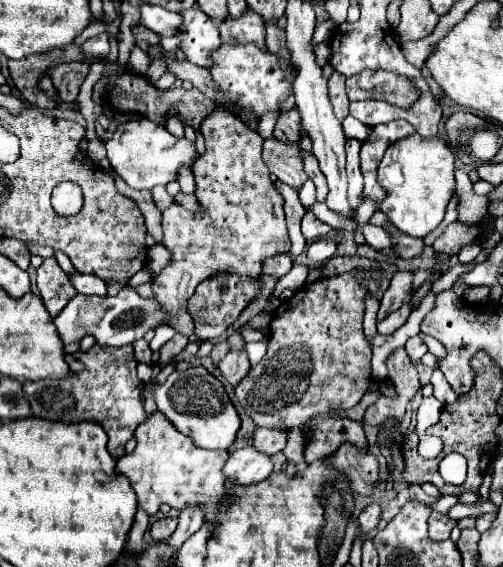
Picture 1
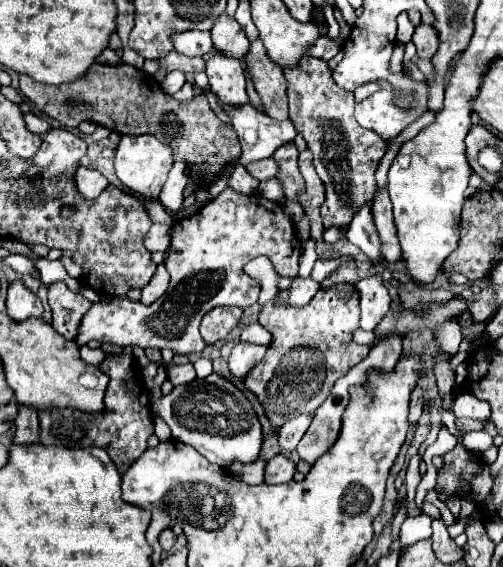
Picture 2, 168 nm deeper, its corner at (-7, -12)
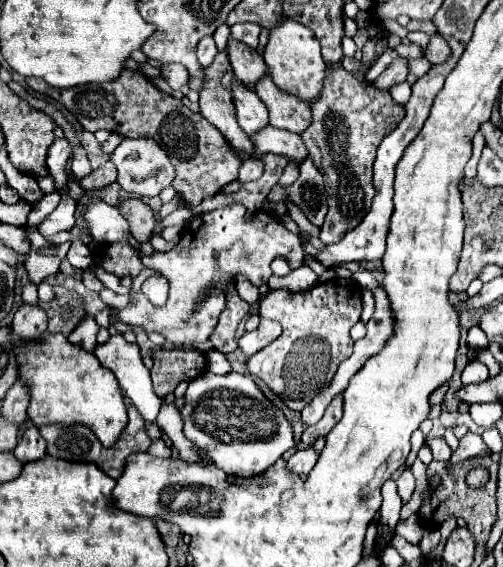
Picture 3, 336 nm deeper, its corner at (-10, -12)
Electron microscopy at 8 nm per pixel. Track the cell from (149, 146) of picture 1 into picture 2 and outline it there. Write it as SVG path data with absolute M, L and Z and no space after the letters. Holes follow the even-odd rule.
M121 136L121 142L115 150L115 170L117 170L117 178L135 194L143 196L143 198L157 198L167 174L173 166L173 152L171 148L167 148L167 144L159 142L155 136Z

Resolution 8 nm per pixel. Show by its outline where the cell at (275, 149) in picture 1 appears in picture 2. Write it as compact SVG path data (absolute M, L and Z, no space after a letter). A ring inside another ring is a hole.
M265 158L259 162L251 162L245 166L247 172L257 178L257 180L267 180L267 178L275 178L275 174L279 172L279 164L273 158Z

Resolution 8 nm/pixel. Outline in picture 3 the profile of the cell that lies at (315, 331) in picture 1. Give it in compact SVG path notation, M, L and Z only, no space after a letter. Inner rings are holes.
M332 278L304 292L270 290L260 302L260 316L278 320L282 324L282 334L248 358L248 372L262 378L288 408L302 410L318 396L322 386L326 388L330 384L340 362L352 354L354 342L350 338L350 328L360 320L360 298L360 286L352 278Z

